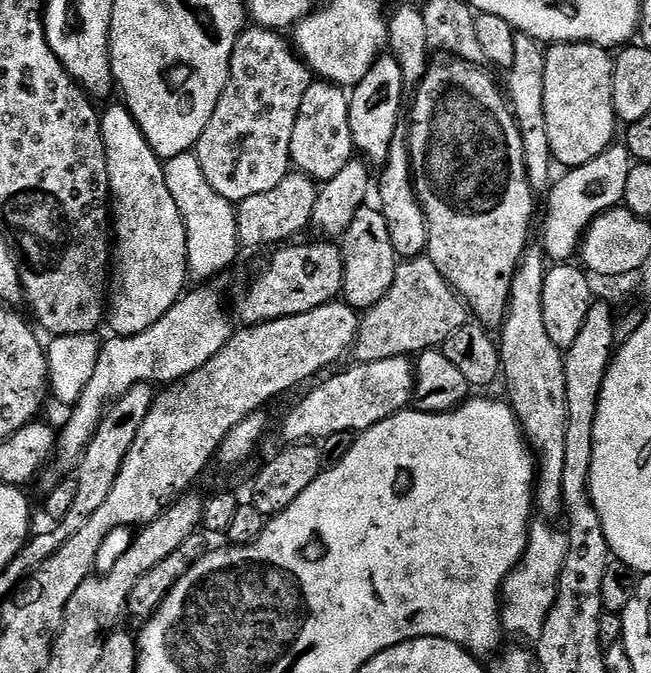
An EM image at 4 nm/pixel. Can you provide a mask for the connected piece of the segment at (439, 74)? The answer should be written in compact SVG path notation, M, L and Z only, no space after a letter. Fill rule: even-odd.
M444 62L448 64L433 63L428 73L422 78L422 82L415 85L416 97L412 100L412 109L407 109L408 120L412 125L406 131L408 141L408 153L412 159L412 183L416 190L416 197L420 203L421 210L428 223L428 246L426 255L434 266L446 278L446 282L456 291L456 295L468 305L469 313L479 323L489 329L499 329L504 322L504 316L508 312L508 299L510 298L510 286L520 266L520 259L524 256L524 249L529 247L528 227L532 224L532 195L534 189L528 183L528 171L524 168L524 140L520 137L518 121L512 114L512 109L506 99L505 93L487 76L483 67L463 62Z

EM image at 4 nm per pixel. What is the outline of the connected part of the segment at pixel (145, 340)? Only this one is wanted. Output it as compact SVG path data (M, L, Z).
M196 288L193 292L192 289L185 291L179 302L165 316L158 318L158 322L154 322L154 326L150 326L150 330L142 330L142 334L133 336L109 335L109 340L105 339L101 343L98 366L94 366L94 378L90 378L86 390L82 390L80 401L71 405L69 412L72 413L69 414L64 429L62 427L59 429L54 453L54 468L56 464L57 470L64 472L60 474L68 474L79 465L80 460L84 457L86 446L94 438L100 421L104 418L106 409L121 396L126 395L133 386L138 383L171 386L185 380L187 376L194 374L202 366L206 366L206 362L210 362L210 358L214 358L214 354L218 354L218 350L222 350L222 346L226 346L233 331L234 324L232 325L228 321L228 316L224 313L224 308L220 305L219 294L211 292L208 288Z

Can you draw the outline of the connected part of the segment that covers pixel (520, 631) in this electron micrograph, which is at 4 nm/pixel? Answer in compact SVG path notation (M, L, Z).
M544 518L531 521L528 548L524 551L524 557L513 566L512 573L505 578L502 589L500 623L503 631L513 632L529 642L539 638L546 626L546 617L556 601L562 566L566 562L567 535L548 524L551 523Z

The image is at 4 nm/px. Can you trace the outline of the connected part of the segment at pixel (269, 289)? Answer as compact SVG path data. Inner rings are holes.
M315 240L312 244L290 244L280 249L264 272L236 298L240 324L252 327L294 314L309 313L318 306L333 303L343 291L341 249L332 242Z

